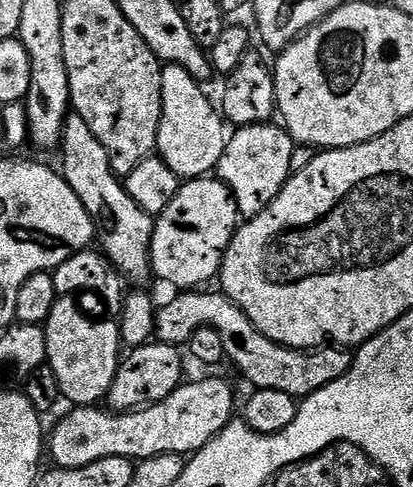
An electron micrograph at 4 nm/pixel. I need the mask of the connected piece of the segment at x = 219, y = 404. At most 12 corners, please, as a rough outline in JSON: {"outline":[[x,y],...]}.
{"outline":[[222,379],[159,403],[74,407],[48,455],[62,469],[108,457],[189,456],[235,418]]}

